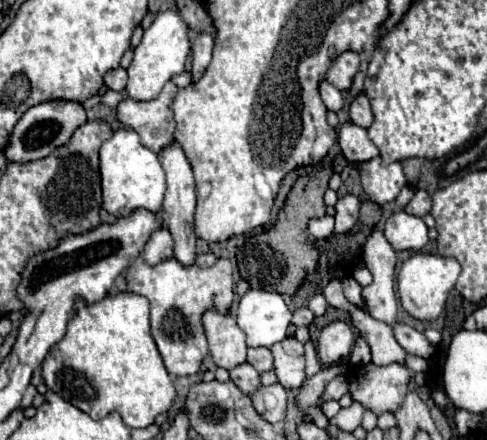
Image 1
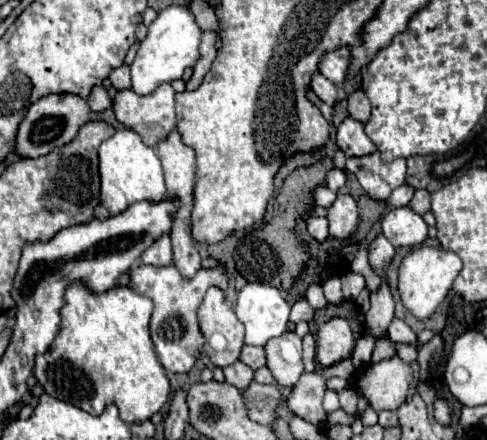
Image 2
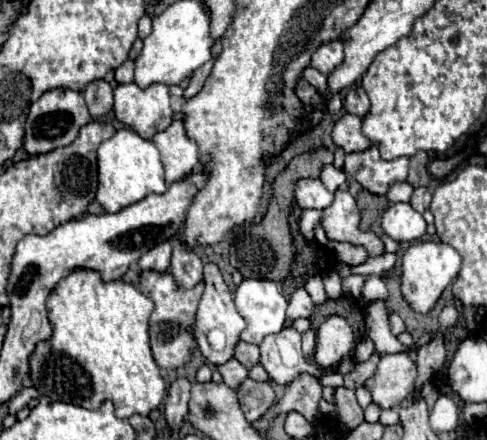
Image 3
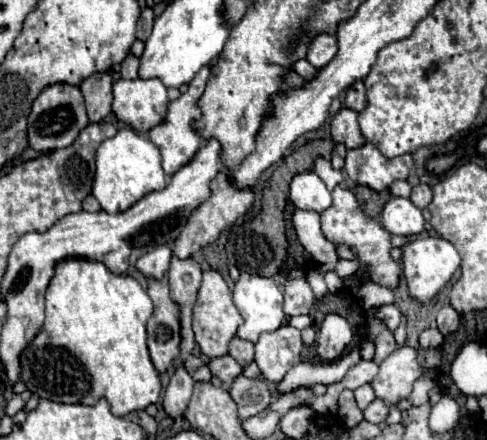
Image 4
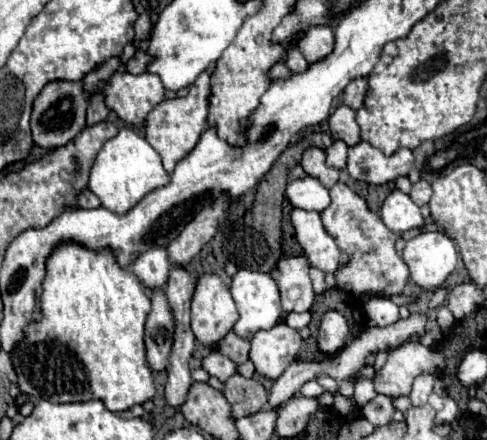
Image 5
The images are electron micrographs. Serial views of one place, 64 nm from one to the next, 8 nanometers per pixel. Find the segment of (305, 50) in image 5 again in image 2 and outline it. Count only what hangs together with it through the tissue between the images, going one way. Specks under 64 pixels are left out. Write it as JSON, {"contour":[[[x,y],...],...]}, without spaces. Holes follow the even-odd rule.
{"contour":[[[346,46],[340,50],[328,52],[320,62],[320,74],[326,76],[332,84],[342,86],[346,82],[350,62],[352,62],[352,56],[350,56],[350,48]]]}

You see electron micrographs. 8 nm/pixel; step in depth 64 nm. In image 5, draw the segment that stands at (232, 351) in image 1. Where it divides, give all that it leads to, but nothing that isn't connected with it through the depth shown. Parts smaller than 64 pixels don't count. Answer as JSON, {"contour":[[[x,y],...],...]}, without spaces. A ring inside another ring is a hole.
{"contour":[[[202,274],[192,298],[192,332],[196,340],[208,352],[216,350],[238,318],[230,288],[220,280],[220,276]]]}

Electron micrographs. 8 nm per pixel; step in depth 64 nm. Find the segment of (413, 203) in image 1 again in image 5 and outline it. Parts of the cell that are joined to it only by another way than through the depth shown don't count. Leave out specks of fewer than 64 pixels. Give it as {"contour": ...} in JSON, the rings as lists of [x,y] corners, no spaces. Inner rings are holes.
{"contour":[[[426,180],[416,182],[416,184],[412,186],[410,198],[412,198],[412,202],[414,202],[414,204],[418,204],[418,206],[428,204],[428,202],[430,202],[430,198],[432,198],[432,188],[430,188],[430,184],[428,184]]]}

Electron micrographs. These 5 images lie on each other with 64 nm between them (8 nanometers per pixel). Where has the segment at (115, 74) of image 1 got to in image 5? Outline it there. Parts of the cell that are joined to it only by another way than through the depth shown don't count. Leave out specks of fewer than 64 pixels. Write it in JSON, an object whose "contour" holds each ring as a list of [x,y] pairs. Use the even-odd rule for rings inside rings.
{"contour":[[[136,52],[128,62],[126,62],[126,72],[132,72],[132,74],[138,74],[138,72],[144,72],[146,64],[150,62],[150,56],[146,52]]]}

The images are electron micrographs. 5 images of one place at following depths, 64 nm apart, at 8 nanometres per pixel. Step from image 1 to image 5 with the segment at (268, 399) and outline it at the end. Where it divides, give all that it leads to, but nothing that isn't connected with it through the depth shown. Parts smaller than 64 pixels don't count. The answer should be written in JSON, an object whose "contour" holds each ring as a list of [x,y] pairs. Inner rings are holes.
{"contour":[[[234,374],[224,388],[226,400],[232,404],[234,418],[244,418],[250,414],[256,414],[264,408],[268,402],[268,392],[266,388],[254,380],[254,378],[244,378],[240,374]]]}

